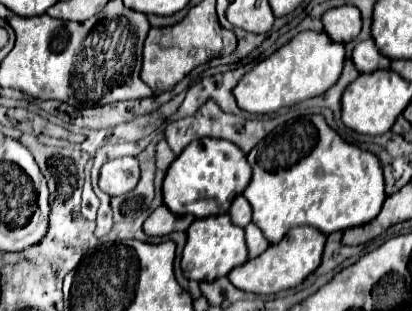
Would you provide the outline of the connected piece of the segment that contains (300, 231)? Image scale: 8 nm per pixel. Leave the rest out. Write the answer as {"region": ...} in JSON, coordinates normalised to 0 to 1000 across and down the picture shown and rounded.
{"region":[[[716,727],[687,759],[677,785],[658,785],[624,830],[609,830],[590,855],[561,868],[556,900],[566,907],[566,920],[619,945],[672,945],[677,932],[726,920],[779,849],[789,765],[794,759],[760,727]]]}

